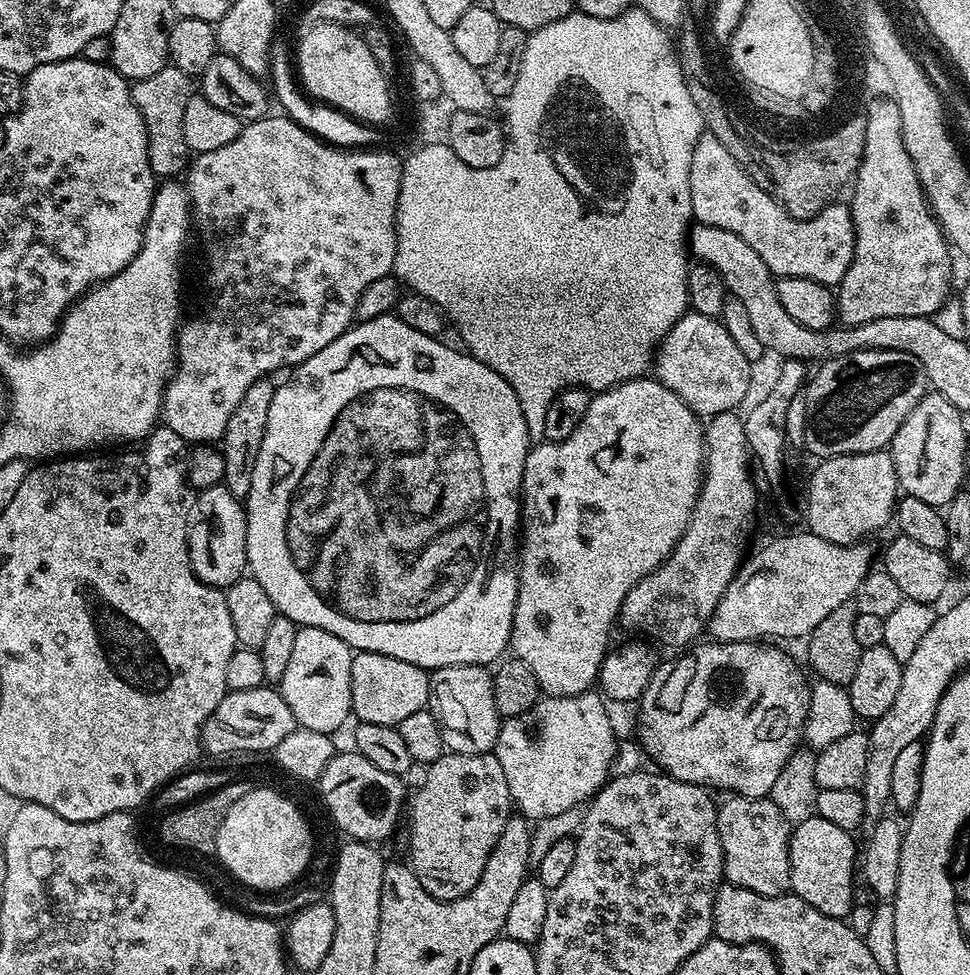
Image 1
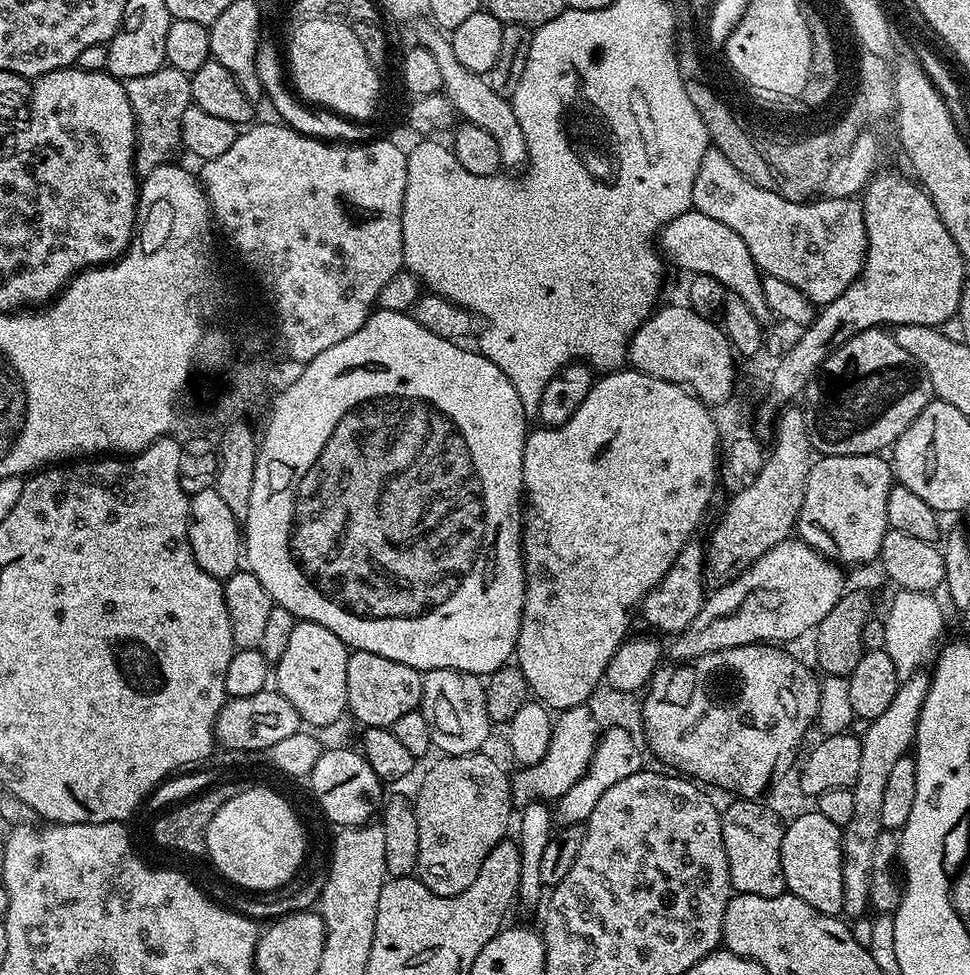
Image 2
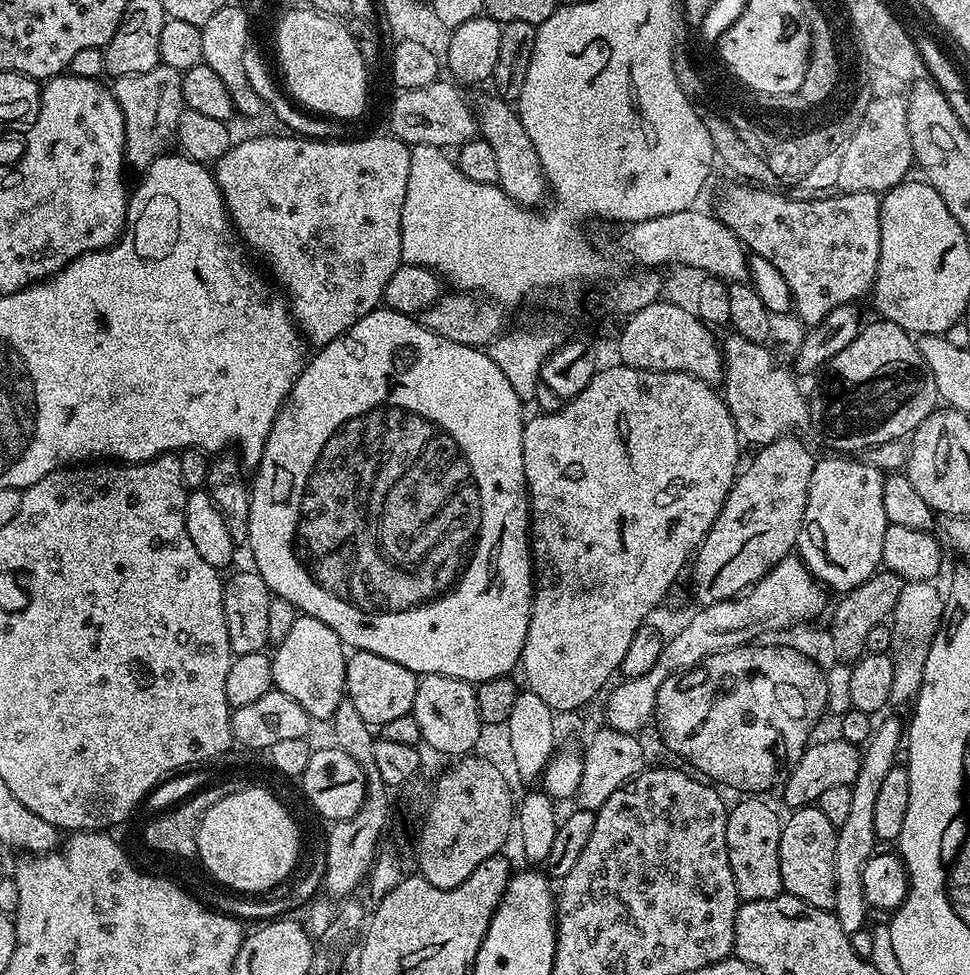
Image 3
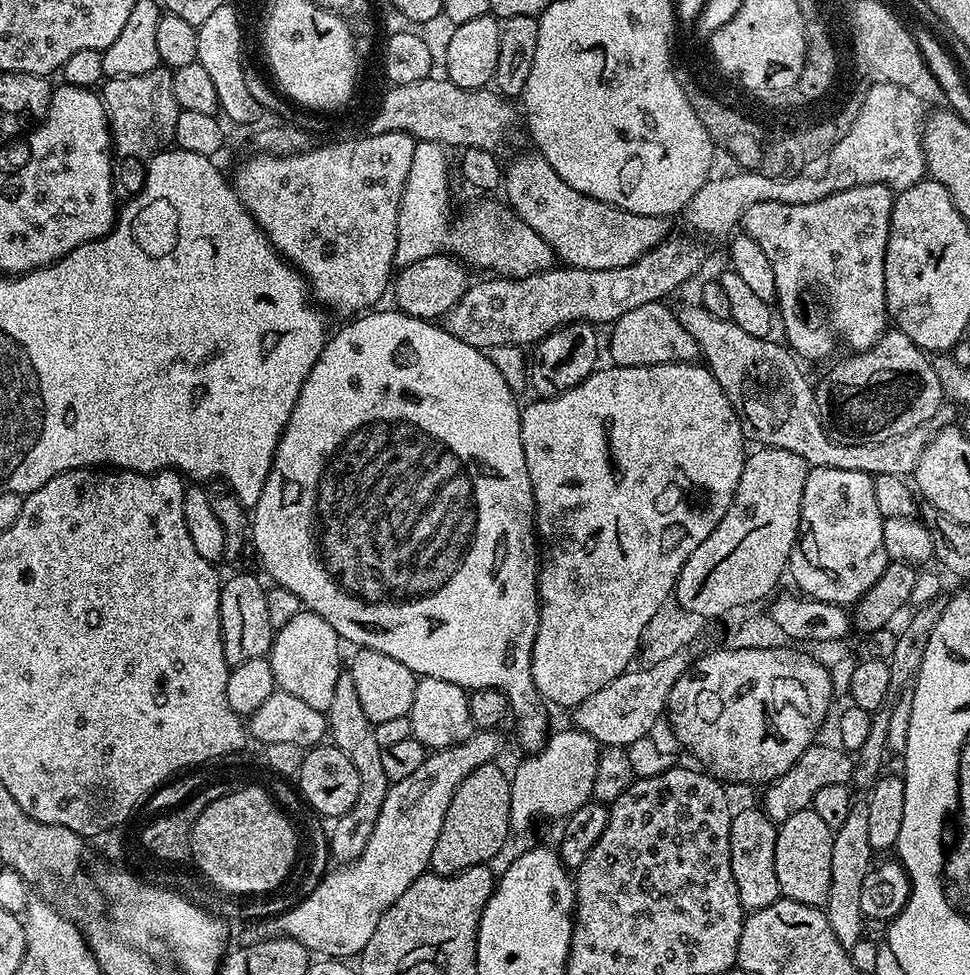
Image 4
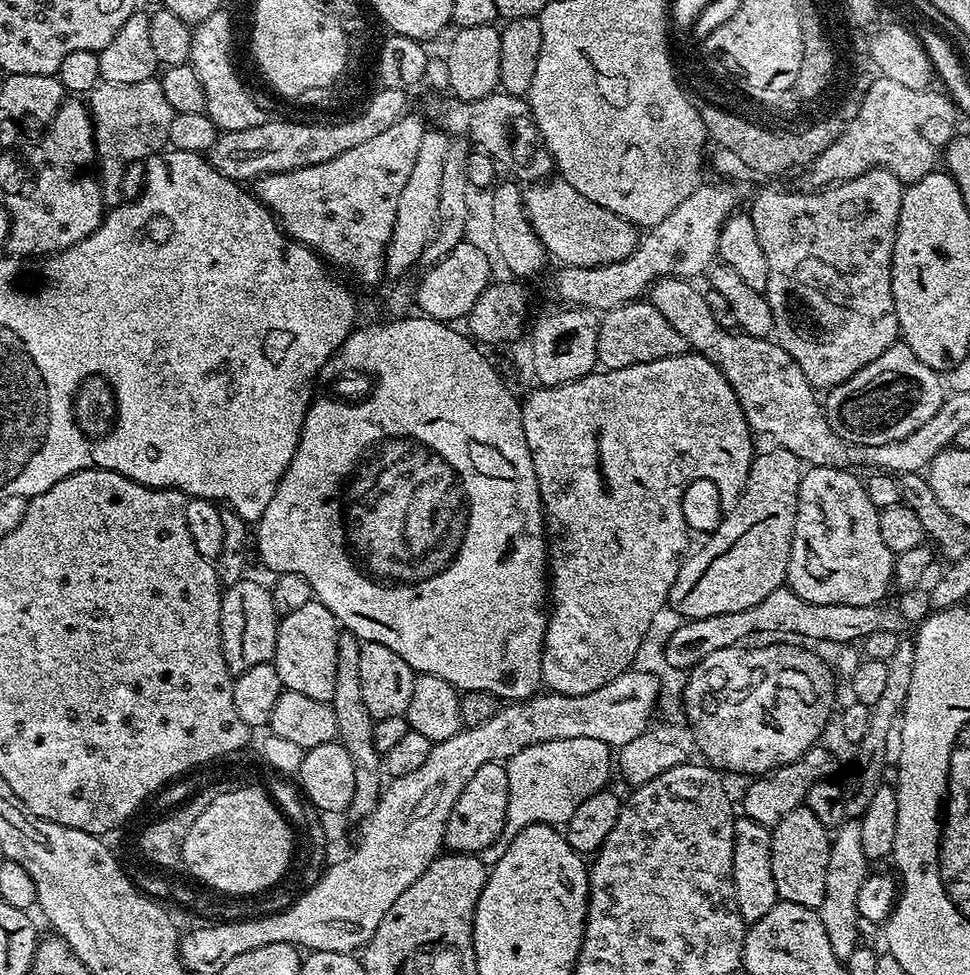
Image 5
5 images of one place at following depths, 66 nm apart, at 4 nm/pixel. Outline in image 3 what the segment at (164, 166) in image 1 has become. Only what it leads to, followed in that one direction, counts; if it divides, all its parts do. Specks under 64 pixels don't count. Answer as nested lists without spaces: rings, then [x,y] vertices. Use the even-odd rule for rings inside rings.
[[[159,64],[146,74],[126,74],[115,77],[111,85],[124,119],[124,155],[137,170],[148,168],[159,156],[169,155],[176,140],[178,118],[184,113],[183,75],[174,66]]]

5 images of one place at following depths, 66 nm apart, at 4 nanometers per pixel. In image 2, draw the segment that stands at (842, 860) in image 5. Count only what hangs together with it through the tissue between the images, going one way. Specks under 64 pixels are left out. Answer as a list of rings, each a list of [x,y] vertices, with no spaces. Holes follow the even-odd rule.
[[[927,671],[915,672],[910,679],[901,683],[889,708],[877,720],[871,721],[865,727],[868,729],[862,732],[862,763],[858,769],[858,778],[851,787],[854,794],[854,815],[842,830],[842,894],[845,917],[855,918],[869,911],[871,859],[878,836],[880,832],[885,831],[882,826],[882,798],[886,794],[886,781],[889,780],[890,770],[897,764],[898,758],[909,755],[913,747],[929,683],[930,676]]]

